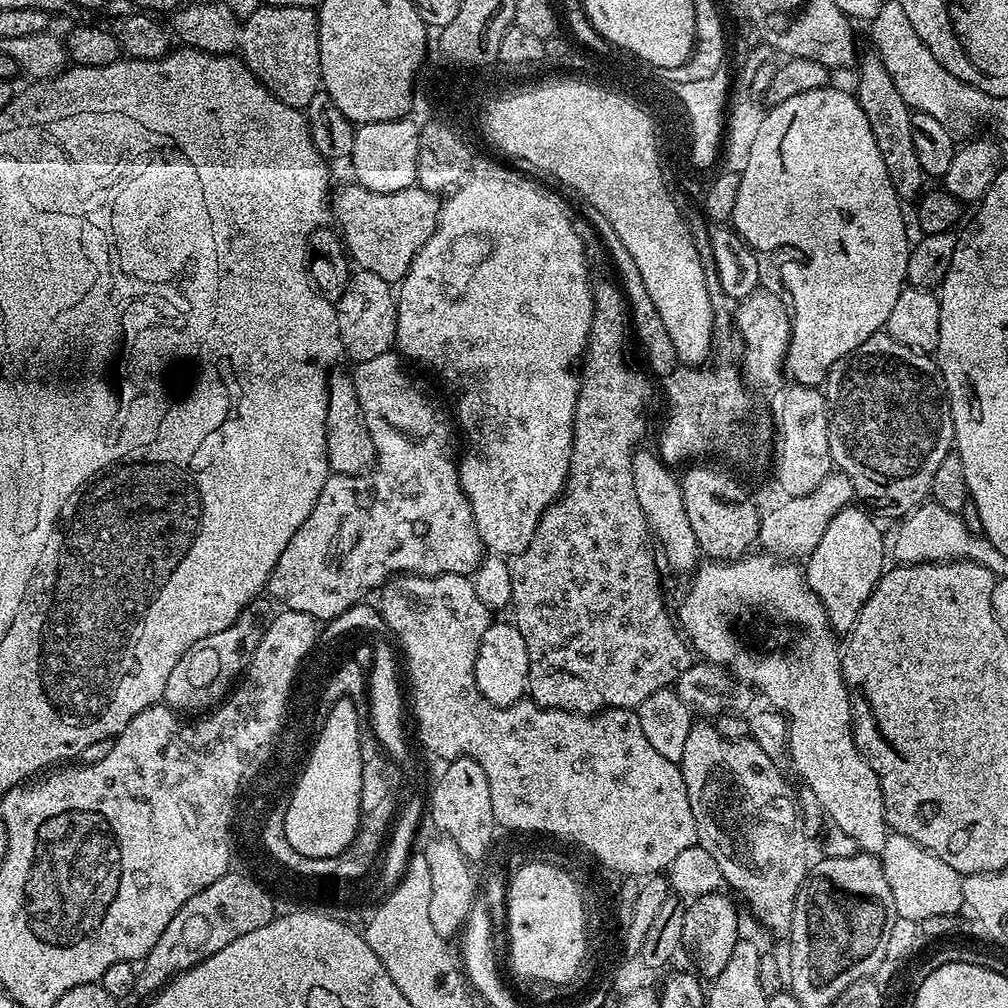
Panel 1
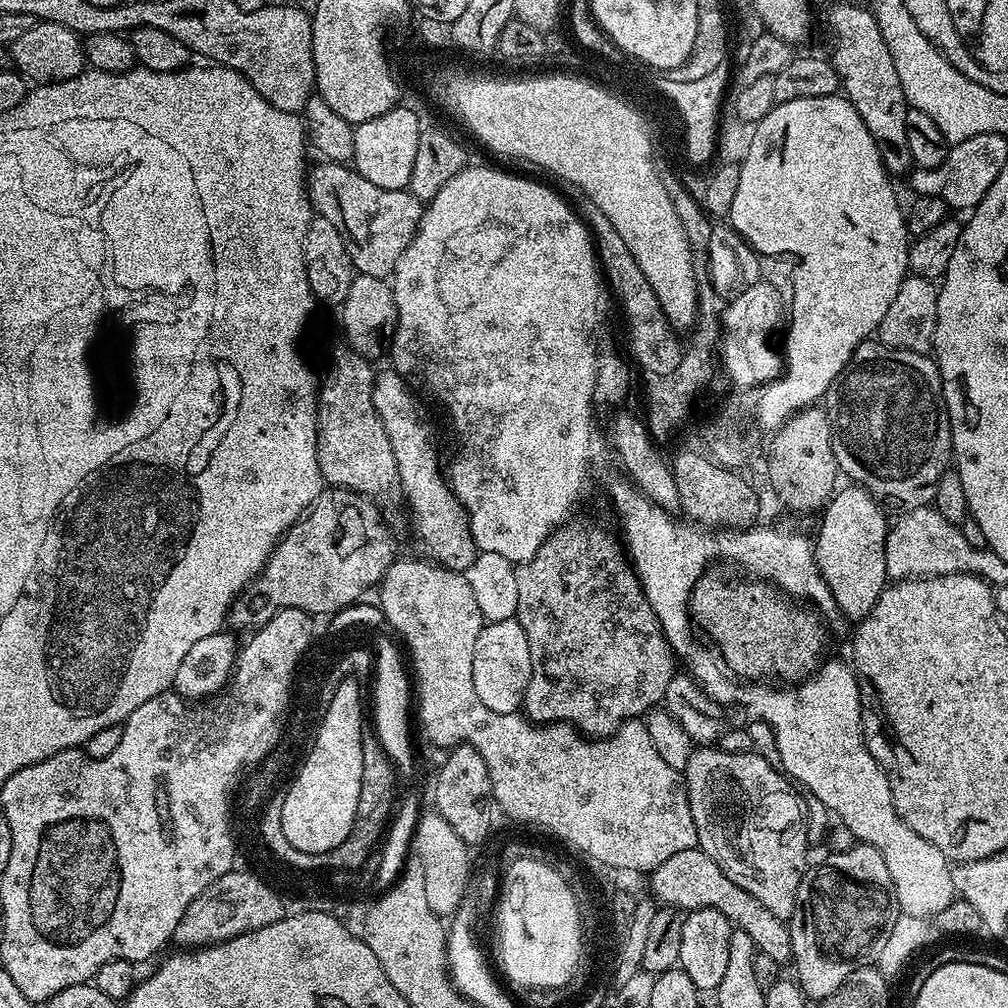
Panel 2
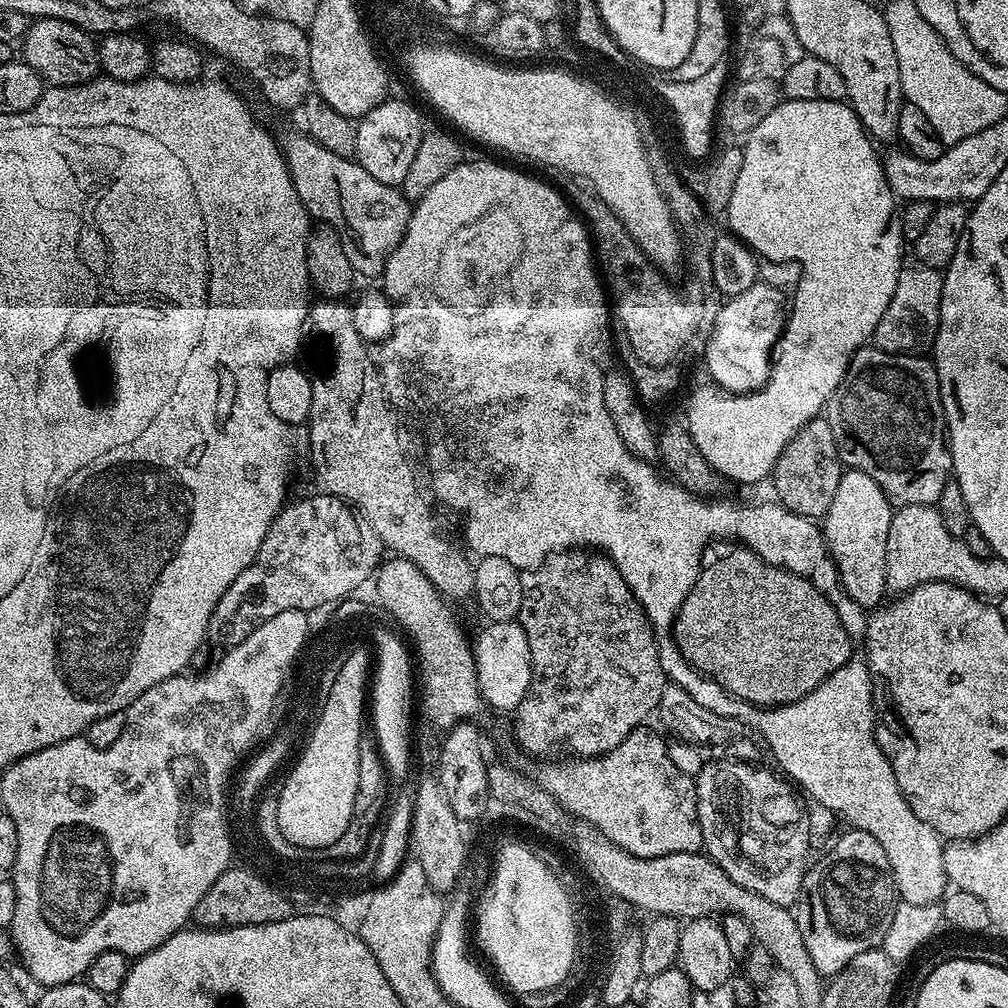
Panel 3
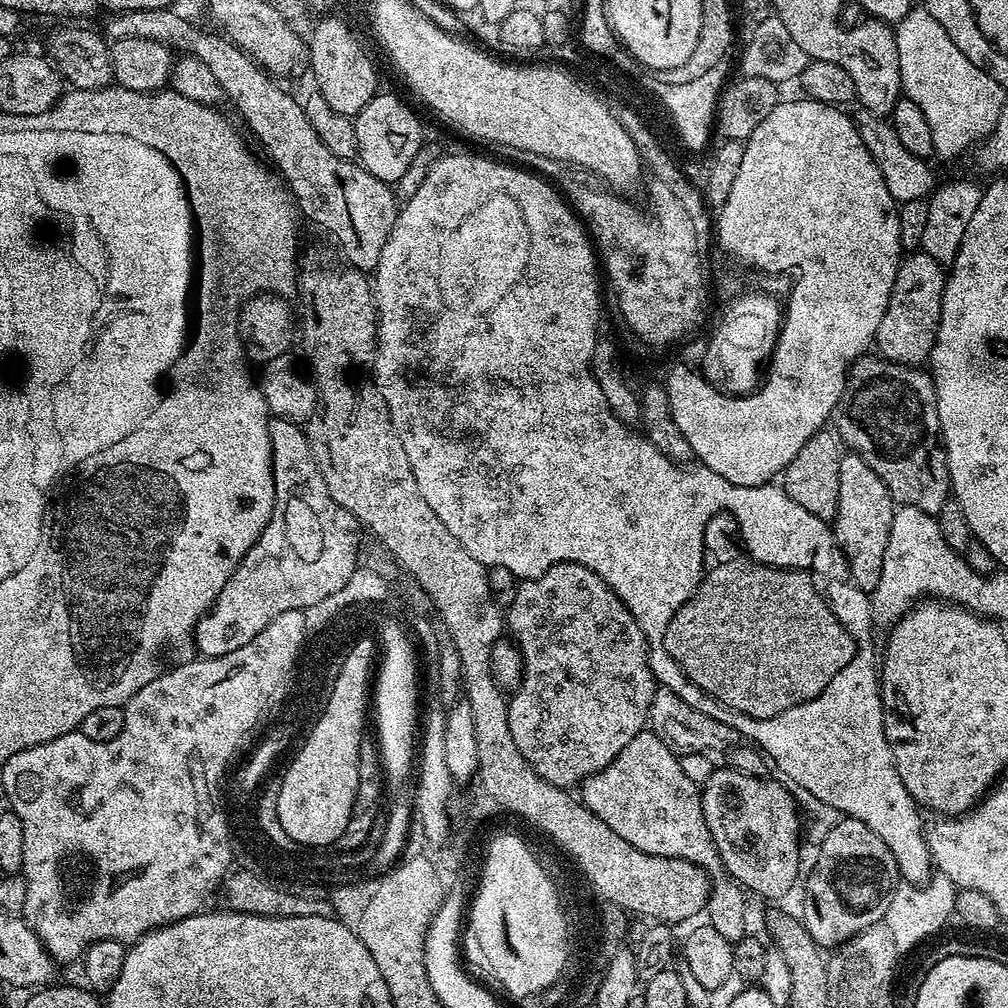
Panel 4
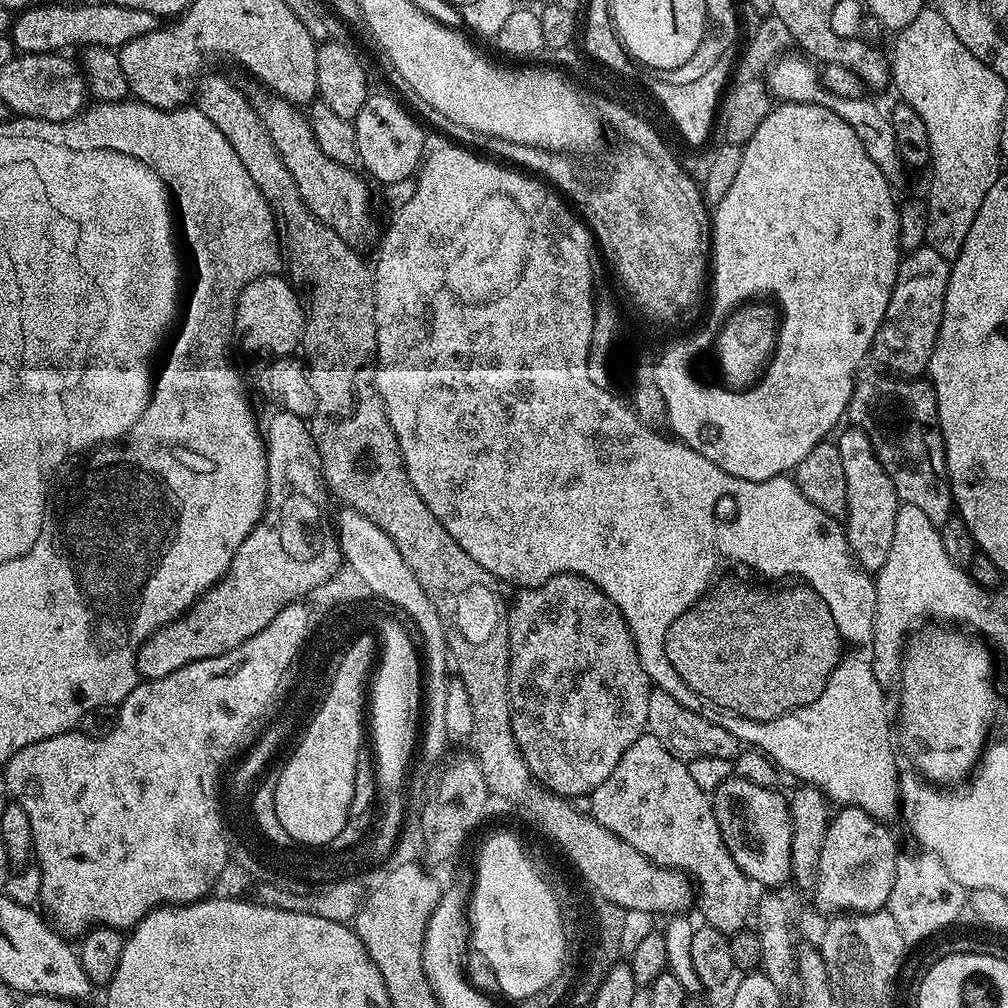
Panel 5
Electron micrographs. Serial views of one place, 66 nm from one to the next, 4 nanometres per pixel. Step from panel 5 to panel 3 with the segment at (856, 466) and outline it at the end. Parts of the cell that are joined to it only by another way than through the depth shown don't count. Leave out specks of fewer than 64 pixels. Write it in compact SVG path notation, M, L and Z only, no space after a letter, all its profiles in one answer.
M849 468L841 471L834 502L830 502L830 510L822 518L824 545L828 547L828 555L836 563L840 584L848 597L865 610L881 607L888 592L886 538L890 538L893 511L892 503L888 501L886 494L882 494L882 486L878 486L878 482L870 478L870 474L862 474Z

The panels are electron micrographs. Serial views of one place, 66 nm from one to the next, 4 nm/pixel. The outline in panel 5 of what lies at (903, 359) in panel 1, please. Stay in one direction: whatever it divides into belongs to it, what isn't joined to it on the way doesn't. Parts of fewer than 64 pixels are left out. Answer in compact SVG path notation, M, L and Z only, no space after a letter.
M875 370L869 376L861 375L856 381L848 403L846 420L853 428L860 428L870 438L882 470L894 482L896 499L901 504L918 506L934 525L941 526L954 516L952 486L948 483L948 463L944 457L944 439L940 433L940 419L936 405L936 391L924 378L901 378Z

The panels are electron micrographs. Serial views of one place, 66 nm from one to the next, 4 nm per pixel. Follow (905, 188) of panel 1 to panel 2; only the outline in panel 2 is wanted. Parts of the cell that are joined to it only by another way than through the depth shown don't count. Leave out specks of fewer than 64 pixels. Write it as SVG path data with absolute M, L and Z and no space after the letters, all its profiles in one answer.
M836 4L828 12L828 32L832 35L830 59L840 76L843 95L858 110L862 122L866 122L866 130L870 130L870 138L878 146L889 177L903 177L913 167L910 145L906 142L909 106L906 94L902 94L902 82L898 82L898 70L894 70L894 58L890 58L890 46L886 46L886 38L878 30L875 15L856 4Z

